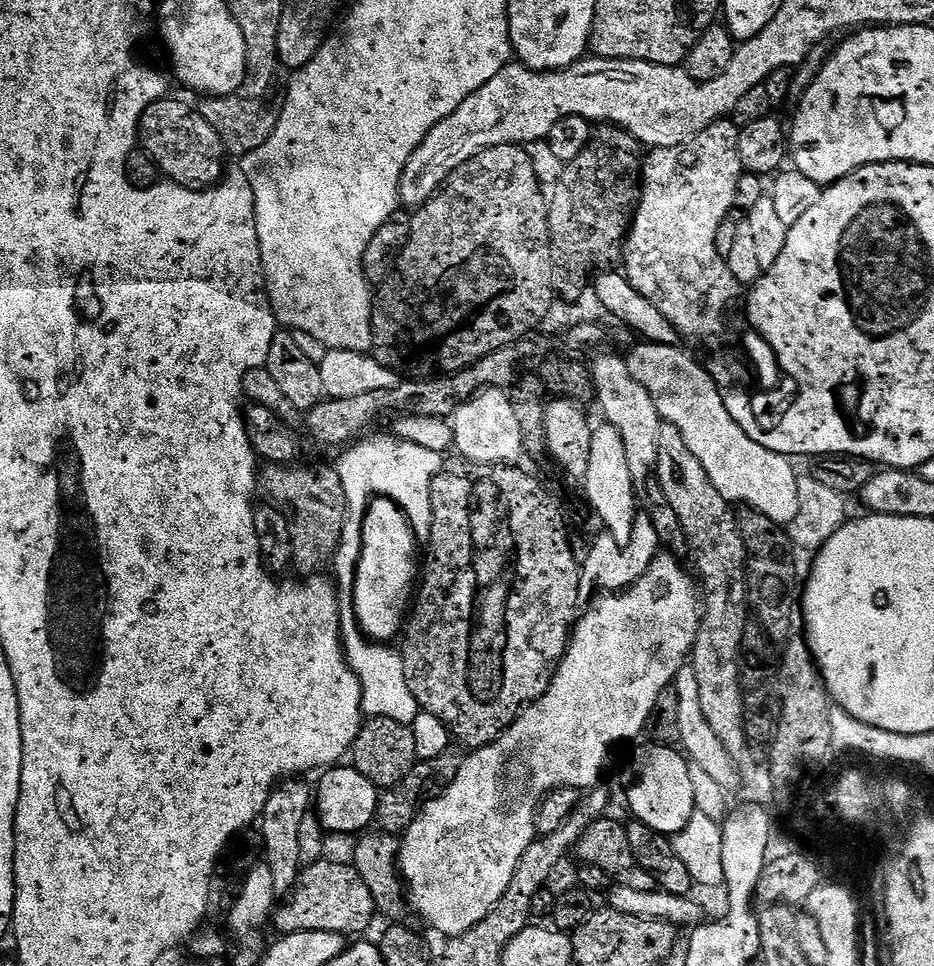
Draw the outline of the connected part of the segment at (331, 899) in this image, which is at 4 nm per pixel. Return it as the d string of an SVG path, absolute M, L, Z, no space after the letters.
M323 858L301 871L291 892L275 909L274 924L276 922L280 934L326 930L351 938L371 926L376 912L378 905L372 897L372 887L359 876L358 870L351 863L339 864L336 860Z

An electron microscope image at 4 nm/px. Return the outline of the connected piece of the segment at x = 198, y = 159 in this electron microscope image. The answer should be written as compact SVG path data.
M165 98L148 104L140 119L138 144L143 152L150 154L161 173L173 180L177 189L189 188L202 192L219 184L225 175L226 153L218 130L202 118L199 107L183 104L180 100Z

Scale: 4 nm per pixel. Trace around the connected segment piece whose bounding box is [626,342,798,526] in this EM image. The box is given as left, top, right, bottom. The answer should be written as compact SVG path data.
M640 342L632 353L627 353L626 359L630 374L642 382L650 398L654 398L661 421L672 424L678 434L682 434L694 458L702 462L702 470L710 474L710 482L718 486L718 494L733 506L753 508L774 523L787 526L794 514L798 514L797 469L792 469L793 461L789 457L758 446L758 442L730 418L721 388L713 380L711 371L691 360L680 346L671 344Z

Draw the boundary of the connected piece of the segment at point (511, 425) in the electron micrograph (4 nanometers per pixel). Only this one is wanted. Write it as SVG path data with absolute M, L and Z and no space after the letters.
M486 388L483 392L477 392L471 400L467 400L462 406L456 408L456 413L450 417L452 425L452 443L455 451L463 459L474 464L507 464L515 465L519 456L525 455L524 435L522 426L518 426L518 418L514 414L514 406L507 391L498 388Z

